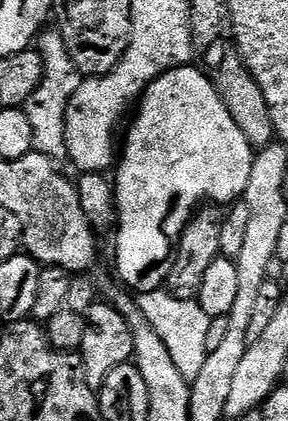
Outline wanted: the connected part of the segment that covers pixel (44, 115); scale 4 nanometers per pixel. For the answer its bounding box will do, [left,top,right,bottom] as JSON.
[24,28,84,162]

